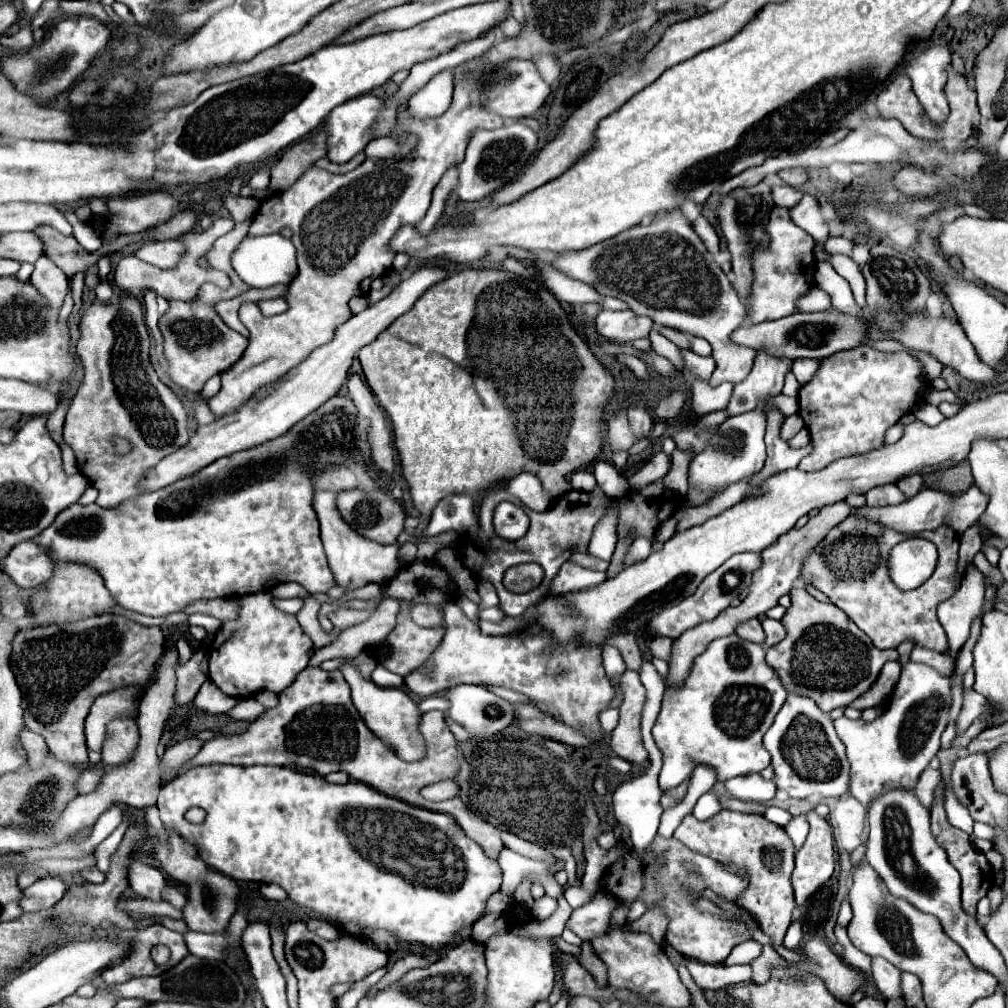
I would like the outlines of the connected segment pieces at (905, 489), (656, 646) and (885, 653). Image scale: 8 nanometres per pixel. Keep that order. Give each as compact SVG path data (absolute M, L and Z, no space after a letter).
M913 474L913 476L907 476L907 478L899 480L897 486L899 486L899 490L901 490L907 498L911 498L911 496L915 496L915 494L923 488L923 480L921 480L921 476Z
M653 638L649 640L649 650L655 658L661 658L665 662L671 662L671 648L673 640L671 638Z
M803 586L791 588L789 596L791 608L781 620L787 636L767 650L767 662L777 670L789 692L811 696L823 712L849 706L875 682L887 660L899 660L897 650L875 648L867 634L859 630L843 610L833 604L817 602Z

